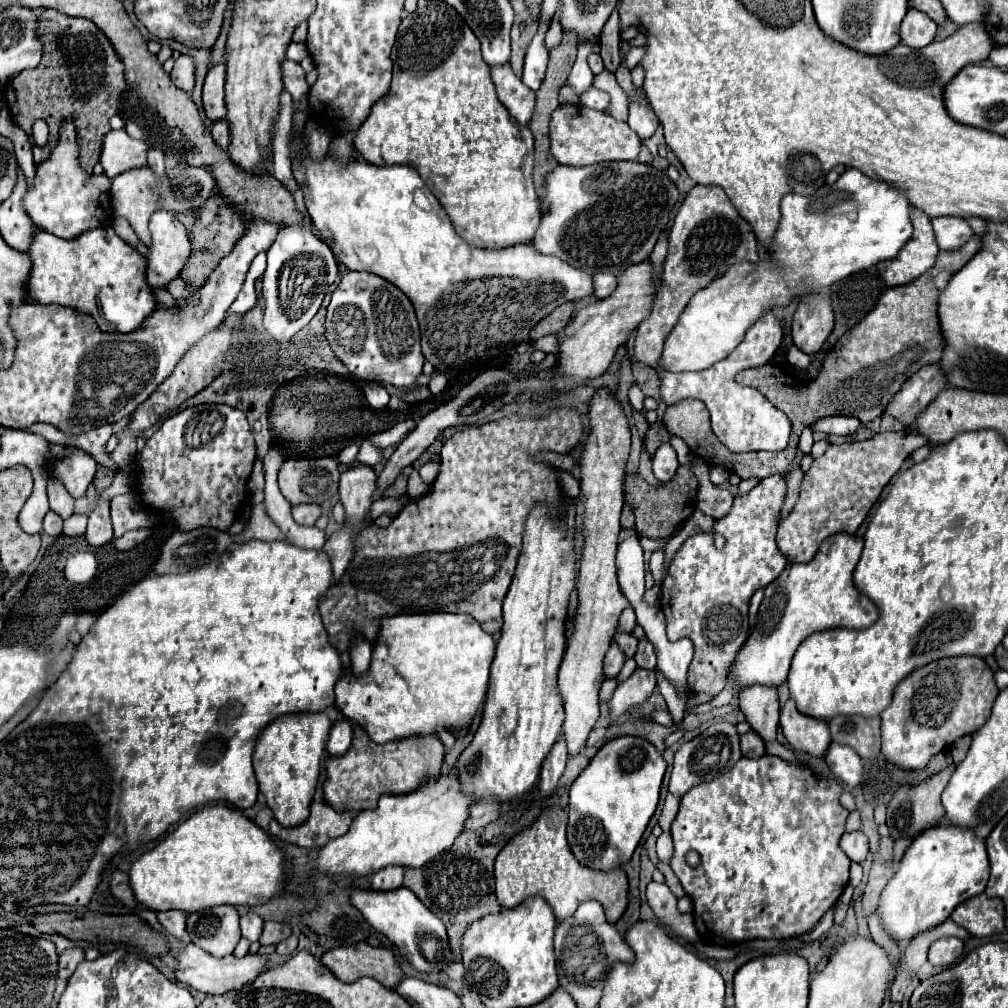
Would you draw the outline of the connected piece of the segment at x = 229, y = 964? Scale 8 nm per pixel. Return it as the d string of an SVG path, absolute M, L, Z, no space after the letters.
M189 942L189 944L183 944L179 948L177 966L173 968L173 976L175 976L175 980L179 980L179 982L183 982L183 984L187 984L187 986L191 986L199 992L225 994L229 990L239 990L243 984L251 982L251 978L255 980L255 976L261 970L265 970L265 958L259 956L259 954L245 954L243 958L229 954L229 956L223 956L223 958L215 958L215 956L207 954L203 948Z

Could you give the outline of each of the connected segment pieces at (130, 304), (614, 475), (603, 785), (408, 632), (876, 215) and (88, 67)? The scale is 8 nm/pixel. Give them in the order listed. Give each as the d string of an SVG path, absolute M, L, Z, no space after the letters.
M111 224L91 228L71 240L57 238L45 232L43 228L35 226L35 234L31 238L31 246L27 254L31 258L31 272L25 284L27 296L39 304L51 302L51 304L63 304L63 306L73 306L77 310L83 310L85 314L91 314L97 320L103 332L131 332L145 320L145 316L149 316L157 308L157 302L151 294L151 286L145 280L143 256L135 248L125 244L113 232Z
M599 390L591 404L589 404L589 418L591 418L591 434L587 440L587 446L581 456L581 494L585 500L585 546L583 546L583 558L581 558L581 568L579 568L579 578L577 578L577 594L579 594L579 610L575 614L573 626L575 632L571 640L567 642L567 650L559 668L559 694L563 700L565 708L565 724L563 724L563 738L567 740L567 750L569 756L575 758L583 746L587 744L587 736L593 730L597 718L599 718L599 688L603 678L603 656L611 646L613 632L619 620L619 614L631 606L631 602L623 596L617 584L617 570L615 570L615 552L617 552L617 538L619 538L619 514L623 508L623 476L625 476L625 462L631 446L631 432L629 432L629 422L615 400L615 396L609 394L609 390Z
M615 738L607 742L577 776L569 790L567 840L573 856L587 868L609 872L627 864L657 810L665 760L643 738Z
M439 612L439 614L399 614L395 618L383 618L381 622L381 632L379 638L373 646L373 658L371 658L371 670L367 672L367 676L363 678L355 678L355 676L345 676L337 682L335 686L335 696L337 696L337 708L351 720L359 722L367 734L371 736L371 740L375 740L377 744L387 744L387 742L395 742L395 740L403 740L409 736L427 736L427 734L435 734L441 728L445 730L463 730L467 726L473 724L475 716L479 714L479 710L485 704L485 696L487 696L487 678L489 678L489 668L493 662L493 654L495 654L495 640L491 634L487 634L481 624L471 616L471 614L447 614L447 612Z
M847 168L841 178L833 186L821 186L811 196L787 194L781 200L781 222L775 234L775 256L767 260L759 260L757 264L741 262L731 266L721 278L713 280L711 286L699 290L691 302L687 304L683 316L671 330L663 348L663 368L671 372L687 372L687 370L705 370L715 362L723 360L745 336L747 328L773 306L785 306L791 298L817 292L821 288L831 286L833 282L875 266L881 260L895 258L899 250L907 244L913 234L911 222L911 202L903 188L889 184L885 180L875 180L861 170Z
M39 10L39 40L43 42L43 58L31 72L21 72L15 82L5 84L3 96L11 112L11 120L31 134L31 124L43 118L49 124L49 142L45 148L33 146L33 158L39 166L45 162L47 152L59 140L61 122L73 120L79 138L79 162L87 176L93 174L93 166L99 162L103 136L111 130L109 118L117 114L119 94L125 90L123 64L113 46L99 32L97 26L85 18L71 18L55 10Z

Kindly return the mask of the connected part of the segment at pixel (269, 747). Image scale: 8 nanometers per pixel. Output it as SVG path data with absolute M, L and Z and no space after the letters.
M287 714L271 722L259 736L255 748L255 774L259 790L267 798L267 806L273 810L277 822L285 828L299 826L309 816L309 804L315 794L315 786L321 772L321 760L327 748L327 738L333 722L327 714Z

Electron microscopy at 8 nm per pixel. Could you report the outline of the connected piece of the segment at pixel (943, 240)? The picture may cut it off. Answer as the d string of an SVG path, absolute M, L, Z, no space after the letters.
M955 216L933 218L933 230L941 250L955 250L965 242L969 242L969 238L973 236L973 230L967 224L967 220Z

